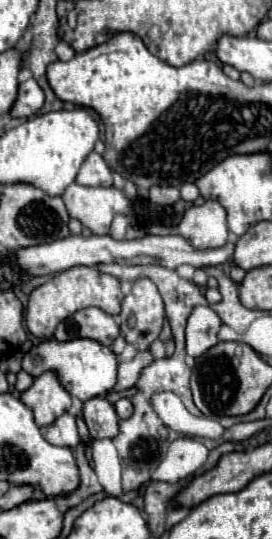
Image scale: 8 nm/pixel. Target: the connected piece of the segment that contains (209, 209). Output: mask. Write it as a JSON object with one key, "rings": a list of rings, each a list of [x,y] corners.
{"rings":[[[218,201],[192,205],[176,225],[168,227],[168,233],[184,237],[194,249],[218,249],[228,241],[226,211]]]}

